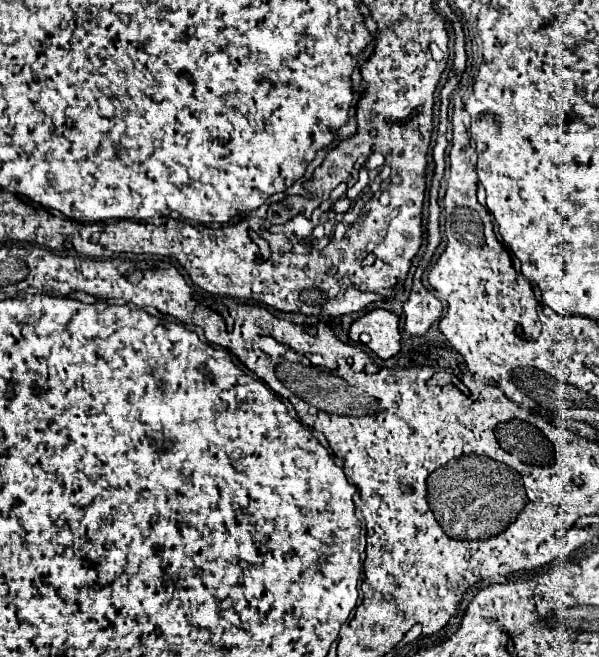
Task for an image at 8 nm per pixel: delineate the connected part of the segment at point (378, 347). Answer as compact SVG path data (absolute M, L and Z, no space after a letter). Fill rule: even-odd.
M376 308L350 326L350 340L360 342L360 334L368 334L368 348L380 358L392 358L400 350L400 332L398 332L398 316L394 312Z

